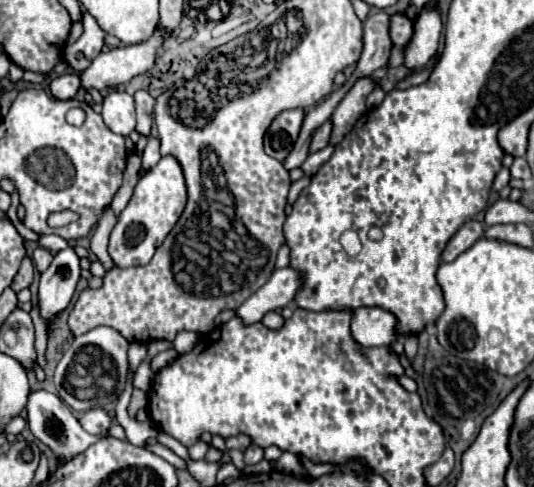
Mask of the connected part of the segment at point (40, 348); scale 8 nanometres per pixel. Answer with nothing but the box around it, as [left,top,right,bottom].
[31,300,47,366]

